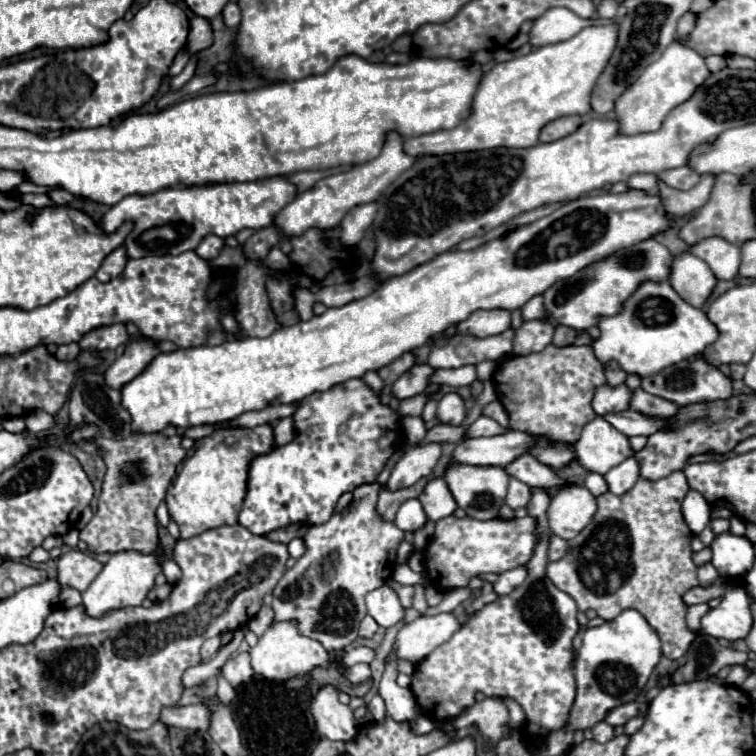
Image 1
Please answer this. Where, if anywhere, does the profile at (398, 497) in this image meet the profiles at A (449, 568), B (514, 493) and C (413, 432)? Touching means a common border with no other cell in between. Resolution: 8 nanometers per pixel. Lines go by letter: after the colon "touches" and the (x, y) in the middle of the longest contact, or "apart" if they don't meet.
A: apart
B: apart
C: apart

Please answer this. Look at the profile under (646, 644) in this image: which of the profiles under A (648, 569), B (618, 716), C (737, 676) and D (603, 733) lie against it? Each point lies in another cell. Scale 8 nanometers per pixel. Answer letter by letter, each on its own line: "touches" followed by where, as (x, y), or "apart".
A: touches (643, 617)
B: touches (617, 706)
C: apart
D: touches (596, 722)

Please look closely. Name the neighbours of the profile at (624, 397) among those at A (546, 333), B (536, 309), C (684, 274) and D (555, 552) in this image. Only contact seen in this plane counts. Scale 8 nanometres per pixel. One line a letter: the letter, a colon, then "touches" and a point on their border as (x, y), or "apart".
A: apart
B: apart
C: apart
D: apart

